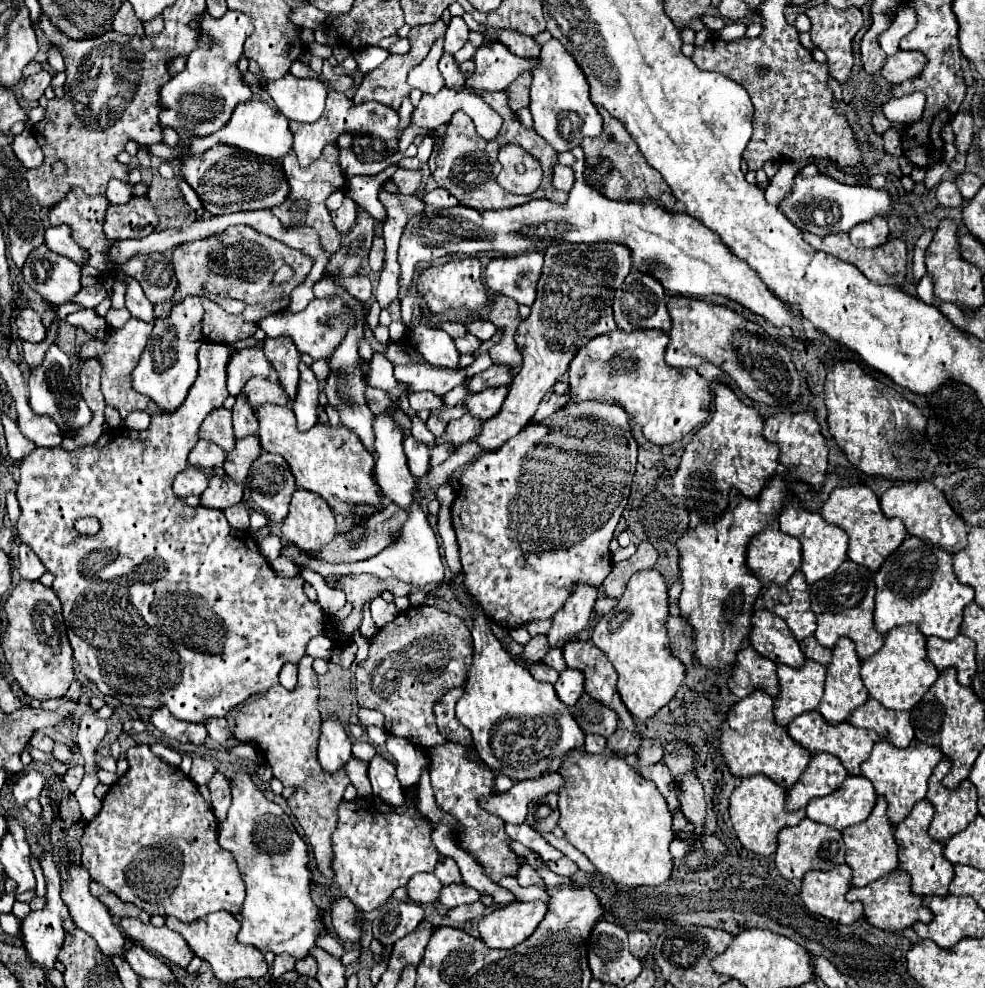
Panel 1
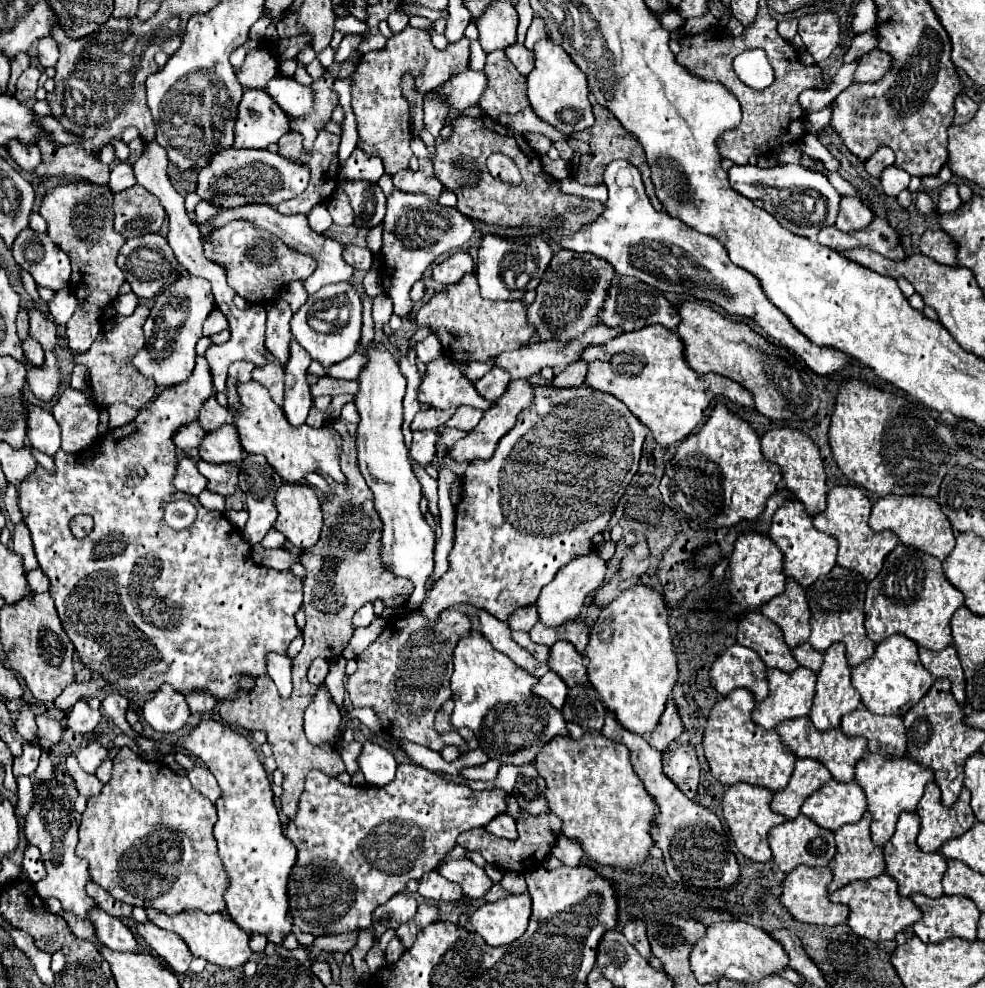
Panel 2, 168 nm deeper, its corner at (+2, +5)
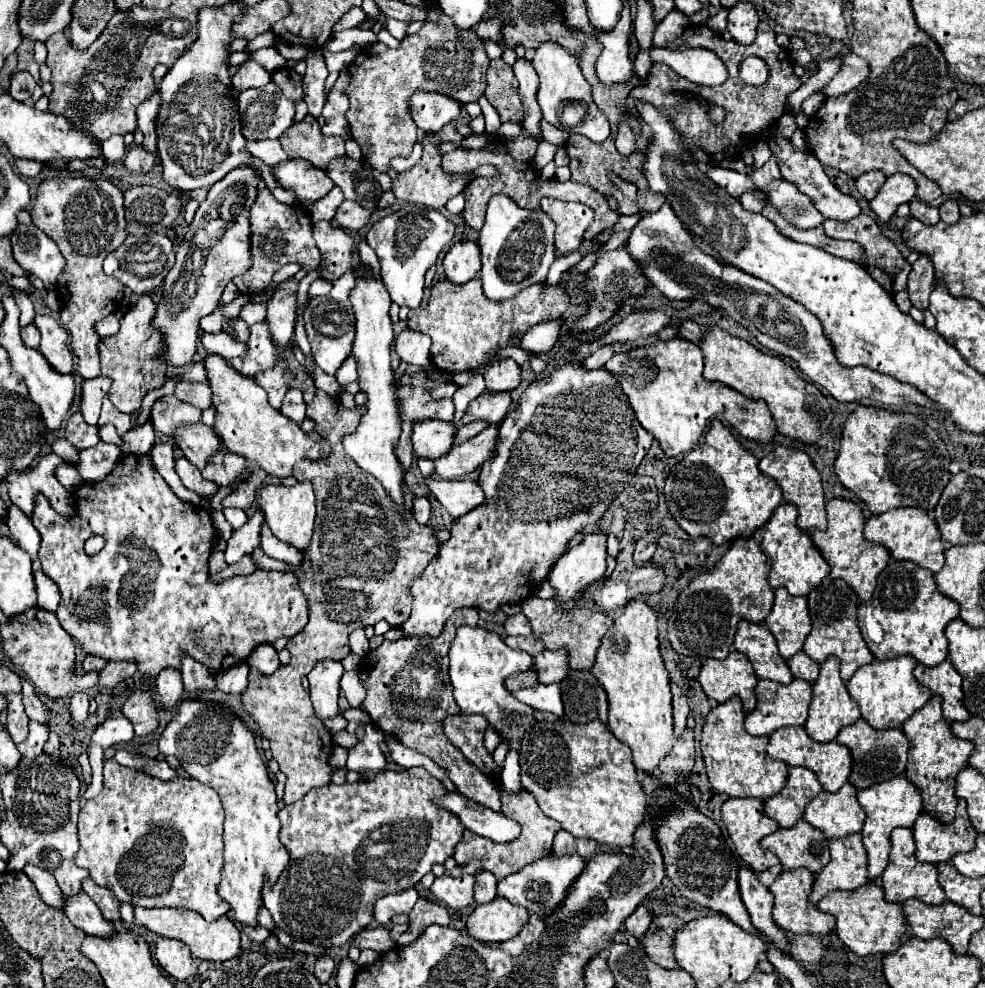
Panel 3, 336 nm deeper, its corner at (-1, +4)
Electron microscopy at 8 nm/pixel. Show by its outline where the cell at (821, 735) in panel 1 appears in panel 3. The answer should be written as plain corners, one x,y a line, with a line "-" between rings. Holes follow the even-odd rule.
783,727
781,731
775,731
769,737
767,755
771,755
773,759
781,759
787,765
803,765
803,767
809,767
811,771
817,773
823,789
825,791
833,791
833,793
837,789
841,789
843,783
849,781
851,767
853,767
853,755
851,755
849,747
839,745
837,741
829,741
829,743
813,741
803,727

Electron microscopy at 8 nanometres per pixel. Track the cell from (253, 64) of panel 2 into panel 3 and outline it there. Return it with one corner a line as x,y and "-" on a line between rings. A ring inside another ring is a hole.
247,61
245,65
241,65
235,75
233,75
233,87
237,91
245,91
251,87
263,87
271,81
269,71
265,71
259,63
255,61

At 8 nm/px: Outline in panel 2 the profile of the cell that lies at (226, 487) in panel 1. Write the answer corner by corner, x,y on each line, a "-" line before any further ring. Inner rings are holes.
198,462
196,464
200,474
206,476
208,480
208,490
218,492
222,496
234,494
238,486
238,464
228,462
228,464
208,464
208,462

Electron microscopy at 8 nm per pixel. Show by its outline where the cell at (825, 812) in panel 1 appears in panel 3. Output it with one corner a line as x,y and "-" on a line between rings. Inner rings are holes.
845,783
837,793
821,791
805,807
803,819
821,829
827,839
833,839
861,831
865,809
857,801
857,789
851,783

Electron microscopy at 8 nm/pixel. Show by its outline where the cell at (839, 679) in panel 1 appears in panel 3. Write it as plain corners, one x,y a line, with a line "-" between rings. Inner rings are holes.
831,655
825,663
821,663
821,673
813,685
813,701
809,707
809,719
805,723
805,731
809,733
811,739
815,739
819,743
833,741
841,727
855,723
859,717
861,717
859,705
851,699
847,685
839,675
839,659
835,655

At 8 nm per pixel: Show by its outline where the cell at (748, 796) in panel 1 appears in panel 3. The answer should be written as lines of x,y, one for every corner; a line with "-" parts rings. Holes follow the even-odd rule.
729,797
729,799
723,803
721,815
723,815
723,823
725,823
727,831
729,831
729,837
733,839
733,843
735,843
735,847
737,847
739,857
741,857
747,865
751,865
751,869
753,869
755,873
765,871
765,869
769,869
769,867
773,867
773,865
779,865
777,855
771,853
771,851
767,851
767,849
763,849
761,843
759,843
765,835
771,835
771,833
775,833
775,831
779,829
779,823
775,823
773,819
769,819
769,817
763,813
763,801
761,801
761,799
753,799
753,797
733,799
733,797

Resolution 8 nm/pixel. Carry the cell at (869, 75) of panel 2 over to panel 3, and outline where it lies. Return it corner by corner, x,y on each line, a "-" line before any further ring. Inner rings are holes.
847,53
845,59
843,59
841,71
821,91
827,97
837,97
841,93
849,93
849,91
853,91
855,87
859,87
869,77
869,71
871,69
869,69
869,63
865,59
861,59
855,53

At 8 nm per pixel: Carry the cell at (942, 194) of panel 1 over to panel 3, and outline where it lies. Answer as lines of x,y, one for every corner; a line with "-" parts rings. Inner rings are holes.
947,199
939,205
939,213
941,213
941,221
945,223
957,223
959,221
959,203
957,199

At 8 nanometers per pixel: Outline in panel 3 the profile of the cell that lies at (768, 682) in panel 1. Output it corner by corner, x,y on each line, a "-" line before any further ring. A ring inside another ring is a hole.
739,651
729,653
725,659
707,659
699,673
699,683
711,699
723,703
737,695
743,701
745,713
753,711
757,703
757,681
751,661

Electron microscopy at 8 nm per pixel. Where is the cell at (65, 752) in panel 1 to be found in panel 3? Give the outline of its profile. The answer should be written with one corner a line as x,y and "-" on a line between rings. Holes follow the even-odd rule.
23,679
23,691
21,691
21,693
23,693
23,705
25,705
25,711
27,711
29,719
35,721
35,723
47,725
45,707
43,707
43,703
39,701
39,697
37,697
33,685
31,685
29,681
25,681
25,679

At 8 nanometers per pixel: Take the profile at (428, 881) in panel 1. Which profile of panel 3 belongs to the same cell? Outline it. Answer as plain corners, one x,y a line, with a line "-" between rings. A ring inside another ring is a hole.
473,875
437,877
429,891
443,905
451,909
465,909
473,905

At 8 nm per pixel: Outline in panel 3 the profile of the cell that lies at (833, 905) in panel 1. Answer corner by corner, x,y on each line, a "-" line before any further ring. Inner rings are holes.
793,869
793,871
783,871
777,881
769,887
771,893
775,895
775,907
773,907
773,921
791,933
813,933
813,935
823,935
831,933
835,929
837,919
829,913
823,913
815,903
809,901
811,889
813,889
815,875
809,873
809,869

